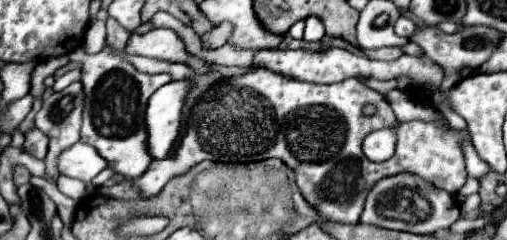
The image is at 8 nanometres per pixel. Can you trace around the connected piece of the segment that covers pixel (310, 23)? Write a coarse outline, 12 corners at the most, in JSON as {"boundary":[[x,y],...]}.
{"boundary":[[306,18],[304,40],[316,42],[324,36],[320,18]]}

